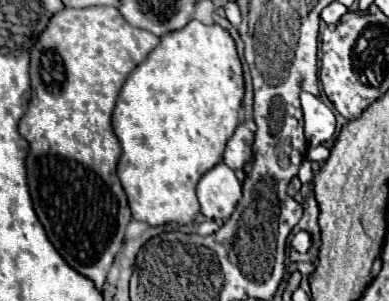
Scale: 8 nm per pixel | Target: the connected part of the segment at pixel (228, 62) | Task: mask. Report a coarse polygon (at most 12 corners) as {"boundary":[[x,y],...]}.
{"boundary":[[223,26],[161,36],[113,110],[135,220],[193,224],[245,82]]}

